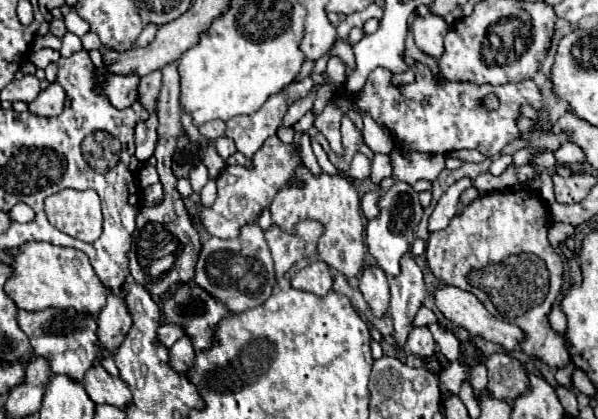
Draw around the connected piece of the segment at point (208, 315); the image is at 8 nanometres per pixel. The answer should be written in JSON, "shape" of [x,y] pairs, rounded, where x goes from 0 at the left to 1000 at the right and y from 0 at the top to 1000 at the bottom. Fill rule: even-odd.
{"shape":[[[303,678],[273,726],[276,768],[309,778],[309,797],[323,807],[326,835],[346,835],[356,826],[360,783],[380,749],[383,740],[376,726],[319,678]]]}

